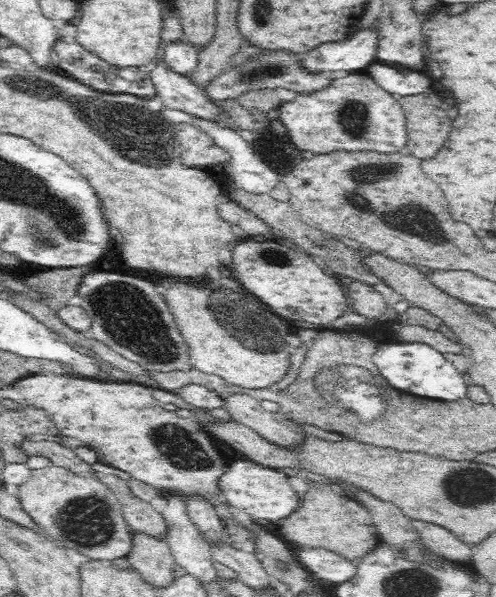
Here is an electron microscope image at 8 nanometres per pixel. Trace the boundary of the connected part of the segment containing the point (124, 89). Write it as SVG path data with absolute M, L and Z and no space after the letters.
M60 38L52 43L50 50L52 50L54 59L60 63L60 69L64 69L68 75L76 75L74 77L76 81L93 90L108 91L108 93L130 93L130 95L141 97L155 95L155 87L151 76L143 74L138 70L139 67L120 67L106 63L91 51L86 51L86 48L78 42L67 43Z

